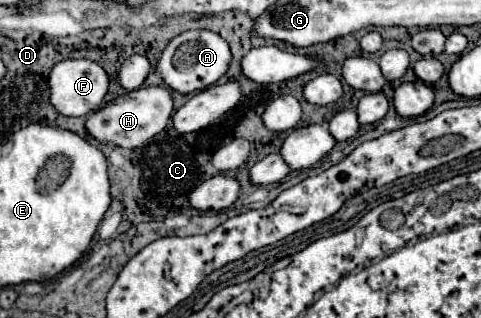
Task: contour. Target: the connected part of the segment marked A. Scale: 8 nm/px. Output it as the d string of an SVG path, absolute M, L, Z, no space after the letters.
M188 30L172 38L170 44L162 50L156 64L156 74L164 80L164 84L170 90L178 94L192 94L196 90L212 86L228 70L228 62L230 62L230 48L220 34L210 30Z

